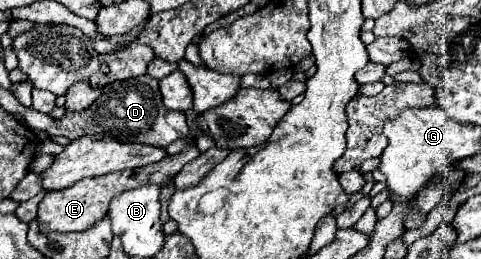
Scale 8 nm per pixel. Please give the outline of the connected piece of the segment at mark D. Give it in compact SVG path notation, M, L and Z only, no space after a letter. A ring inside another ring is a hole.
M148 74L138 78L128 78L124 82L112 82L102 88L100 98L88 106L82 112L70 112L66 110L62 118L54 120L50 128L46 128L48 136L66 136L70 140L76 140L84 134L96 136L96 138L114 138L118 142L138 142L148 146L168 146L178 138L188 136L188 124L186 116L182 112L166 110L162 104L162 94L158 90L158 80L150 78Z

